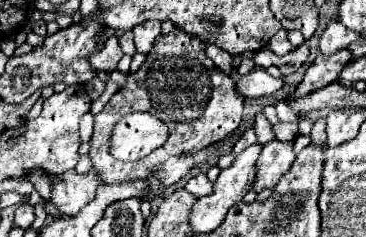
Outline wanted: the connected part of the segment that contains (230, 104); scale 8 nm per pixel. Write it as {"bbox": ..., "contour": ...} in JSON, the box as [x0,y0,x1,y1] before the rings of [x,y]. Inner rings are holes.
{"bbox":[88,28,244,200],"contour":[[[174,28],[168,34],[160,34],[154,40],[152,50],[146,54],[140,70],[128,74],[126,86],[120,88],[96,116],[88,156],[92,160],[94,172],[104,184],[144,178],[150,184],[150,196],[144,200],[152,200],[158,194],[158,180],[152,176],[154,166],[162,164],[170,156],[188,156],[192,152],[200,152],[200,148],[206,148],[206,144],[214,144],[216,140],[226,138],[240,126],[244,100],[236,96],[234,80],[228,74],[220,72],[220,68],[216,68],[216,64],[212,64],[212,60],[204,54],[206,46],[208,44],[202,38],[180,28]],[[132,112],[148,112],[164,120],[170,128],[170,138],[166,140],[166,144],[162,144],[142,160],[120,162],[108,152],[110,134],[118,118]]]}

